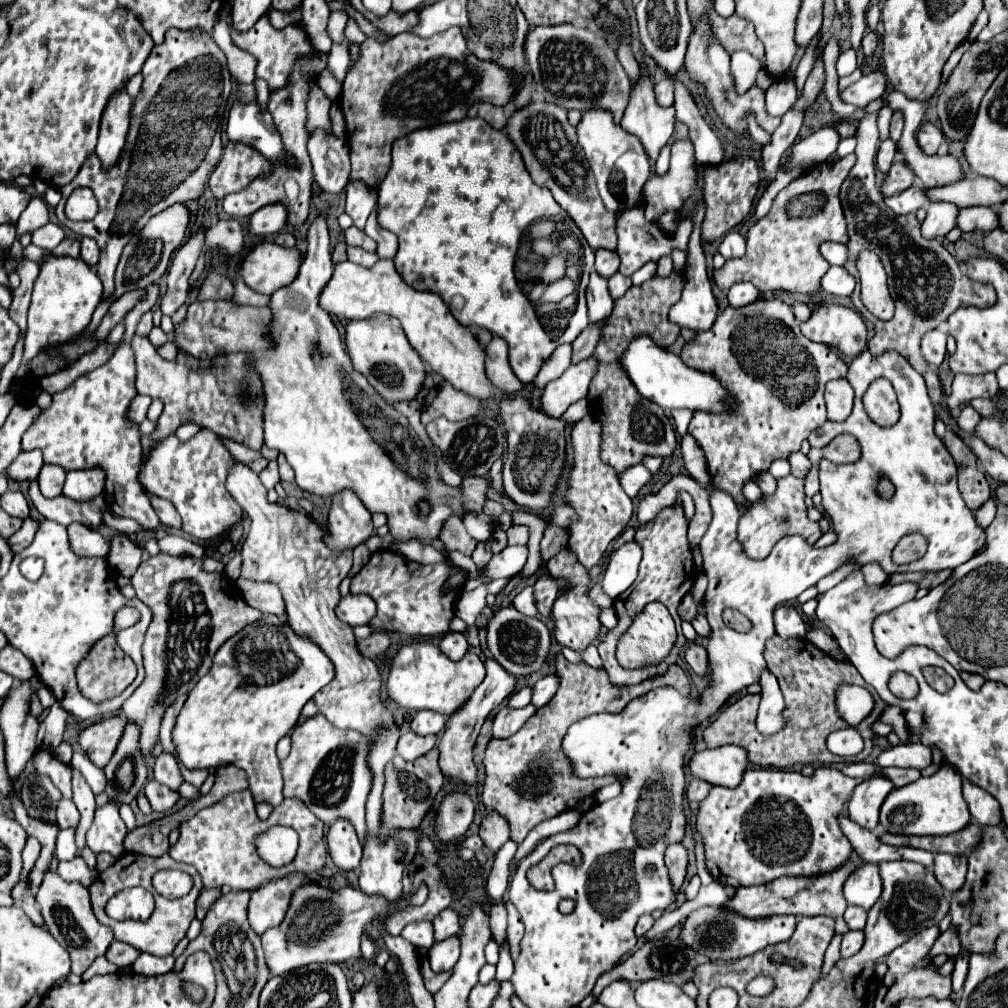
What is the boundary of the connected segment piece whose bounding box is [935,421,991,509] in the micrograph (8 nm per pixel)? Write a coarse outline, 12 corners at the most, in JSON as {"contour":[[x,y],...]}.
{"contour":[[945,423],[935,433],[959,467],[959,491],[971,509],[991,489],[975,453]]}

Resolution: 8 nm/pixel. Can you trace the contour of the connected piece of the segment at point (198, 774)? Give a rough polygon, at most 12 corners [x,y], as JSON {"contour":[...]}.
{"contour":[[179,763],[181,775],[197,789],[207,779],[207,769],[191,771]]}

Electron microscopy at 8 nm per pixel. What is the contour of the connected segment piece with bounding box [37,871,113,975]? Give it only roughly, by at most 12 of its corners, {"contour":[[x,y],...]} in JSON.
{"contour":[[45,871],[37,903],[81,975],[113,941],[89,889]]}

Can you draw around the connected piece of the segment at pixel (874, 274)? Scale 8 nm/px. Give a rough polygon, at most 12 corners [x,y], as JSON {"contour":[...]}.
{"contour":[[873,251],[857,259],[863,305],[891,319],[887,275]]}

